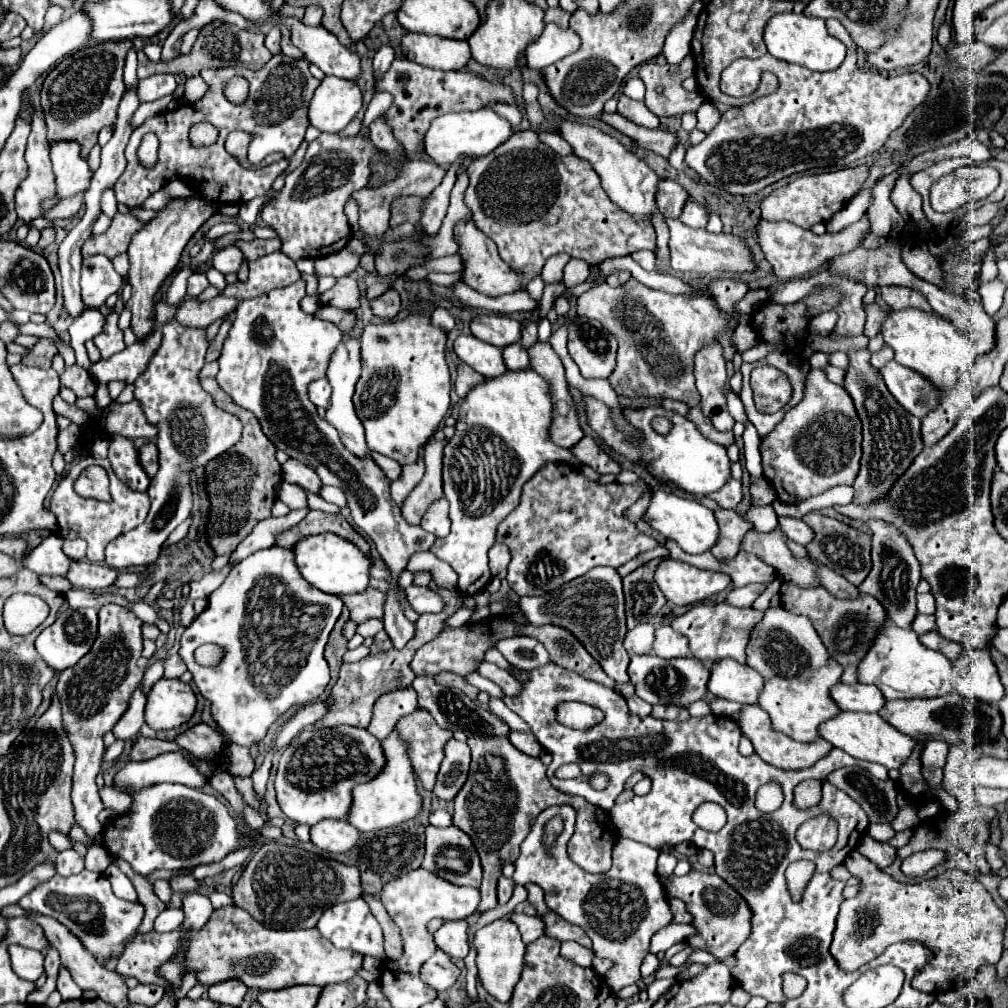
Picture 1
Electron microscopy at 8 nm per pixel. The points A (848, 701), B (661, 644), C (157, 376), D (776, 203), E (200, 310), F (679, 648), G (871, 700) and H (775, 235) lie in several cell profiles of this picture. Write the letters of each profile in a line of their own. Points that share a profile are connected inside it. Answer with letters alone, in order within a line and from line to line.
A G
B F
C
D
E
H

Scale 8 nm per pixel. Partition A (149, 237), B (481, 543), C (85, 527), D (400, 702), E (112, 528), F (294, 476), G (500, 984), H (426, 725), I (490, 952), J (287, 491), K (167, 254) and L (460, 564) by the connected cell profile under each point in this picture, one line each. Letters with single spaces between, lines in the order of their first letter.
A K
B L
C E
D
F
G I
H
J

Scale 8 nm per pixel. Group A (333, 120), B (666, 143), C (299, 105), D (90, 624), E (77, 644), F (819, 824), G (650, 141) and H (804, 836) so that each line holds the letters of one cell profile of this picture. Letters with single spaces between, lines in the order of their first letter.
A
B G
C
D E
F H

